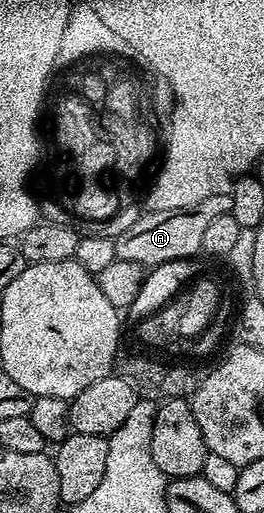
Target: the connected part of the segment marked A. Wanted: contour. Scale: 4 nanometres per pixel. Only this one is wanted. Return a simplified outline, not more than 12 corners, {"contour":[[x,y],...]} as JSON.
{"contour":[[233,197],[144,210],[114,236],[116,259],[148,269],[198,256]]}

